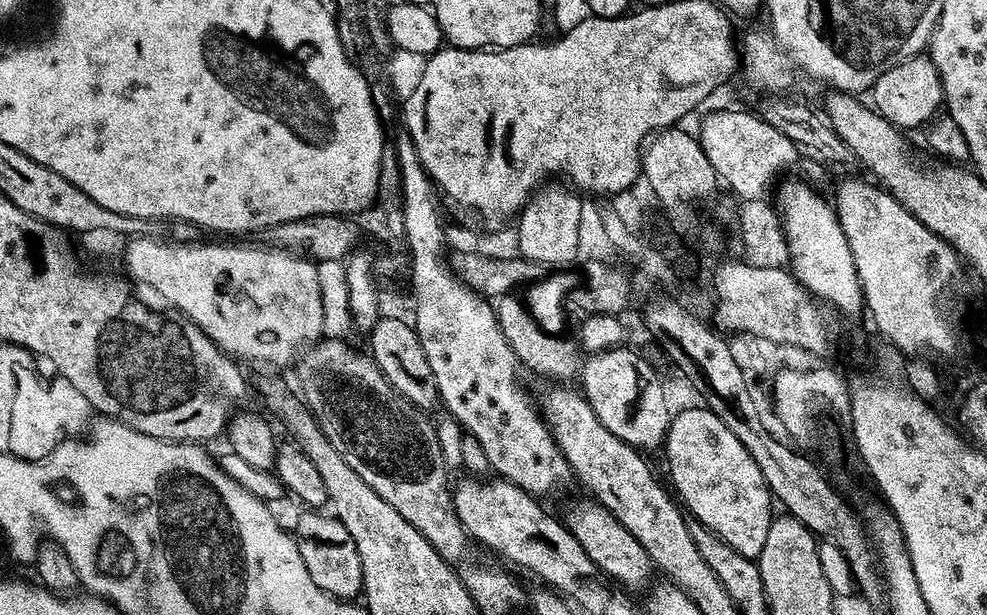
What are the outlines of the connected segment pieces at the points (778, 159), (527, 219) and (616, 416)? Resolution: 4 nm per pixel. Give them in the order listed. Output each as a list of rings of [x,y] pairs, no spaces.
[[[736,108],[712,112],[701,122],[698,131],[700,145],[706,158],[710,158],[710,166],[714,166],[723,187],[725,184],[741,201],[765,199],[774,181],[787,173],[784,171],[795,162],[798,153],[796,143],[782,134],[782,130],[774,130],[763,116],[752,112],[739,112]]]
[[[550,184],[543,185],[521,208],[516,220],[519,234],[517,251],[525,260],[555,266],[576,262],[579,259],[578,231],[583,199],[573,189],[564,188]]]
[[[628,346],[610,347],[602,352],[594,352],[583,361],[578,372],[579,387],[582,395],[588,401],[588,405],[598,414],[598,422],[610,430],[622,442],[629,444],[631,448],[645,450],[644,448],[656,448],[665,443],[668,434],[670,415],[666,410],[665,399],[662,398],[663,379],[661,374],[652,369],[652,364],[644,356],[631,352]]]

